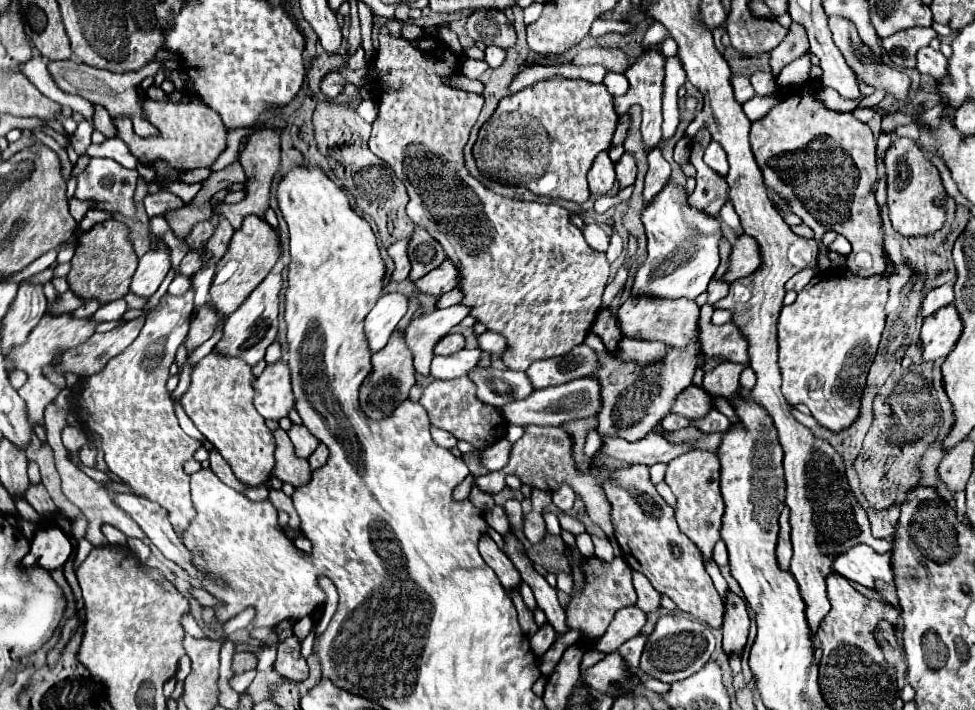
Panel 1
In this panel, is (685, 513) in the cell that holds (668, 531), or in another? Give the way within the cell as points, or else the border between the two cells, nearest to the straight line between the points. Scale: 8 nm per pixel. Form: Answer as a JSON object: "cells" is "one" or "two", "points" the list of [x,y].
{"cells":"two","points":[[674,509],[675,517],[678,526],[680,527],[680,530],[698,547],[698,550],[700,550],[702,555],[703,563],[705,563]]}

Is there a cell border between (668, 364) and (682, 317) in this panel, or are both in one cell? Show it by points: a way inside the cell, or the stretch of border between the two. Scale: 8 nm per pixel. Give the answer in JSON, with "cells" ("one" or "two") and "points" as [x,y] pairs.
{"cells":"two","points":[[667,346],[684,347],[687,346],[688,342],[691,342],[691,340],[695,340],[698,342]]}

